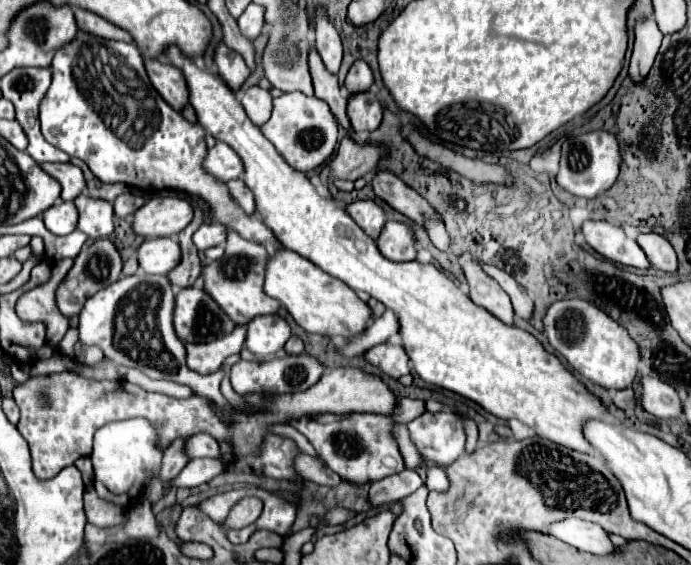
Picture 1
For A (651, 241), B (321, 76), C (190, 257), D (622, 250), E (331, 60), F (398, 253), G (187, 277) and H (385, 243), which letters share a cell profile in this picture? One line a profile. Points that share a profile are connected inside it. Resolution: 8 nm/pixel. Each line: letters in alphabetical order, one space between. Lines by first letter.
A
B
C G
D
E
F H

